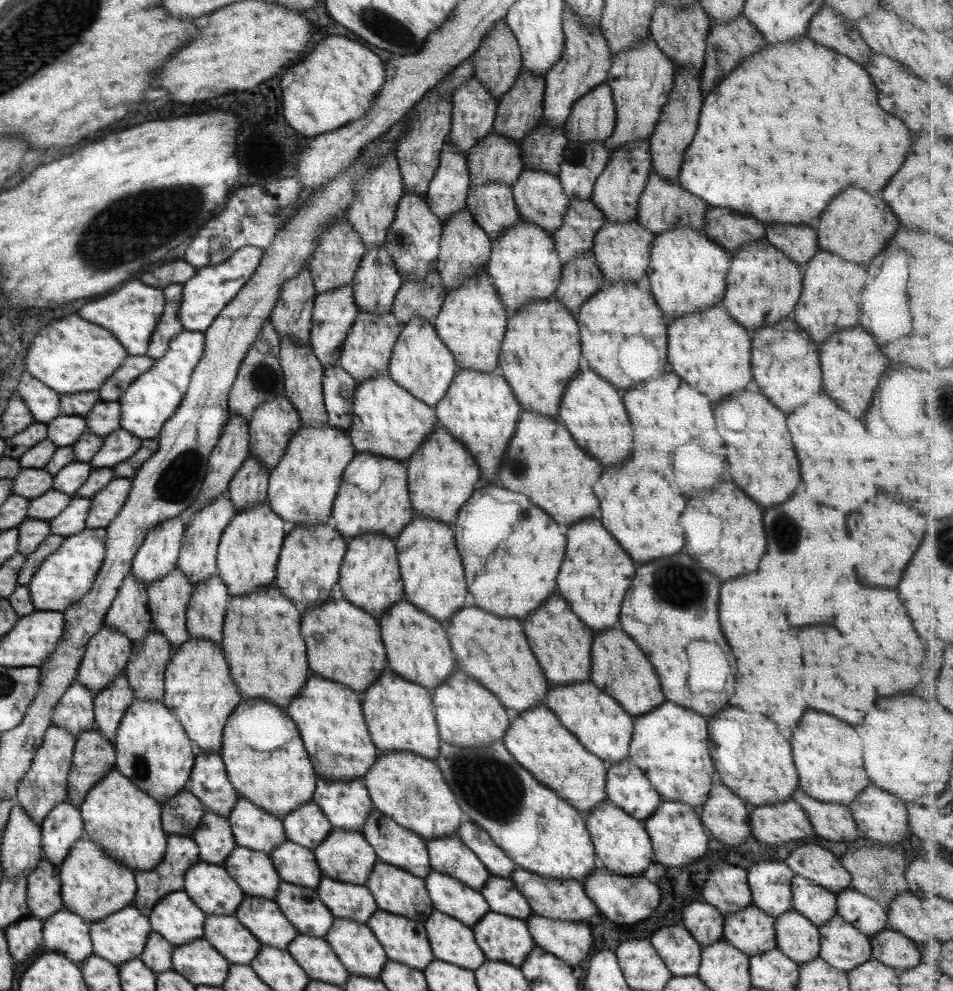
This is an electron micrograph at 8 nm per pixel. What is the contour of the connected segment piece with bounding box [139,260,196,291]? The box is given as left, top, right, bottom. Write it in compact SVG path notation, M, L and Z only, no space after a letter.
M177 260L147 271L147 274L143 274L139 280L145 286L152 286L162 291L171 284L183 284L195 271L196 269L184 260Z

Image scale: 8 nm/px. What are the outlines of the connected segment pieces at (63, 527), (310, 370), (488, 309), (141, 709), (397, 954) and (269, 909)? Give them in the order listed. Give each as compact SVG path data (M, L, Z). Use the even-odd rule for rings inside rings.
M71 498L65 509L47 522L49 532L64 538L85 529L85 519L87 519L87 513L89 513L89 505L91 505L90 499Z
M282 338L279 346L279 360L284 376L284 395L297 411L301 425L328 424L321 384L323 368L321 368L321 363L313 354L313 349L309 345L297 346L296 342L290 340L290 338Z
M483 272L465 279L457 289L446 292L432 325L440 342L453 355L458 369L491 373L498 365L507 317L487 272Z
M137 700L127 707L113 738L114 768L159 804L187 787L196 750L162 701Z
M377 909L377 911L373 911L373 915L369 916L366 925L369 927L370 932L374 934L377 942L380 942L388 960L399 962L410 969L421 972L427 967L429 961L433 960L434 956L423 923Z
M247 897L239 903L235 917L261 945L277 949L287 949L287 945L296 937L296 930L274 900L263 897Z

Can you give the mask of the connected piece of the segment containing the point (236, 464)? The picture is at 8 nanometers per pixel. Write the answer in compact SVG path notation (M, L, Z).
M229 415L217 444L213 447L211 453L209 453L205 478L202 479L201 488L199 488L197 496L193 498L193 502L189 504L189 506L185 507L185 510L181 510L181 512L177 514L177 517L183 521L183 528L189 525L188 518L193 516L195 511L207 505L211 499L219 497L221 493L226 493L229 481L233 478L235 471L241 467L241 463L248 457L248 442L248 420L243 417L237 417L237 415Z

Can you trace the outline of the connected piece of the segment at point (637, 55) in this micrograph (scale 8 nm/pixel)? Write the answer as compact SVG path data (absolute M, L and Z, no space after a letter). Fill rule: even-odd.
M650 37L639 41L639 45L615 53L611 59L612 64L605 83L612 95L616 118L613 133L602 142L609 154L623 143L650 137L673 87L675 72L669 57L665 57L663 51L657 48Z

